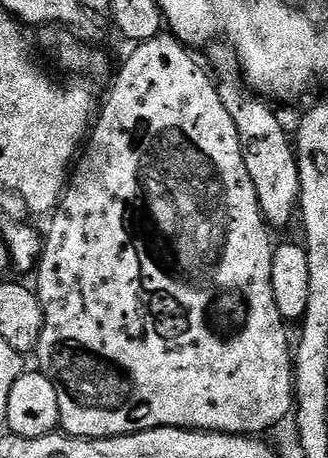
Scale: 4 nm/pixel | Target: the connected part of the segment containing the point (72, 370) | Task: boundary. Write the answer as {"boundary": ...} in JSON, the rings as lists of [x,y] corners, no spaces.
{"boundary":[[[161,35],[161,36],[159,36],[159,37],[154,37],[154,38],[152,38],[152,39],[150,39],[150,40],[149,40],[149,41],[141,41],[141,42],[139,42],[139,44],[137,44],[137,45],[136,45],[136,46],[135,46],[135,48],[133,48],[133,49],[136,49],[136,50],[134,50],[134,51],[133,51],[133,53],[132,53],[132,54],[130,54],[130,55],[129,55],[129,57],[128,57],[128,58],[126,58],[126,59],[125,59],[125,61],[124,61],[124,66],[122,66],[122,67],[121,67],[121,69],[120,69],[120,70],[118,70],[118,71],[117,71],[117,73],[116,73],[116,78],[114,78],[114,79],[113,79],[113,81],[112,81],[112,90],[110,90],[110,91],[109,91],[109,93],[108,93],[108,102],[106,102],[106,103],[105,103],[105,105],[104,105],[104,106],[102,106],[102,107],[101,107],[101,109],[100,109],[100,106],[99,106],[99,109],[98,109],[98,116],[97,116],[97,117],[96,117],[96,118],[95,118],[95,121],[94,121],[94,124],[93,124],[93,125],[92,125],[92,126],[91,126],[91,129],[90,129],[90,136],[89,136],[89,137],[88,137],[88,138],[87,138],[87,141],[86,141],[86,144],[85,144],[85,145],[84,145],[84,146],[83,146],[83,149],[82,149],[82,152],[81,152],[81,153],[80,153],[80,154],[79,154],[79,157],[78,157],[78,160],[77,160],[77,161],[76,161],[76,162],[75,162],[75,165],[74,165],[74,168],[73,168],[73,169],[72,169],[72,170],[71,170],[71,173],[70,173],[70,184],[69,184],[69,185],[68,185],[68,186],[67,186],[67,188],[65,188],[65,191],[64,191],[64,196],[63,196],[63,197],[61,197],[61,198],[60,198],[60,203],[59,203],[59,205],[57,205],[57,206],[56,206],[56,208],[55,208],[55,210],[54,210],[54,212],[53,212],[53,213],[52,213],[52,214],[51,214],[51,217],[50,217],[50,220],[52,220],[52,222],[50,222],[50,223],[49,223],[49,225],[48,225],[48,233],[47,233],[47,229],[46,229],[46,236],[45,236],[45,237],[44,237],[44,238],[43,238],[43,241],[42,241],[42,252],[41,252],[41,254],[40,254],[40,259],[39,259],[39,262],[38,262],[38,268],[37,268],[37,269],[36,269],[36,270],[35,270],[35,273],[34,273],[34,278],[35,278],[35,277],[36,277],[36,285],[35,285],[35,284],[34,284],[34,292],[35,292],[35,295],[36,295],[36,297],[37,297],[37,299],[38,299],[38,300],[39,300],[39,301],[40,301],[40,305],[41,305],[41,307],[42,307],[42,309],[43,309],[43,310],[44,310],[44,324],[43,324],[43,326],[42,326],[42,327],[41,327],[41,331],[40,331],[40,335],[39,335],[39,337],[38,337],[38,342],[37,342],[37,345],[36,345],[36,347],[35,347],[35,350],[34,350],[34,355],[35,355],[35,357],[36,357],[36,356],[37,356],[37,357],[38,357],[38,363],[39,363],[39,365],[37,365],[37,366],[38,366],[38,367],[39,367],[39,370],[40,370],[40,371],[41,371],[41,372],[42,372],[42,373],[44,373],[44,374],[45,374],[45,375],[46,375],[46,376],[47,376],[47,377],[48,377],[48,378],[50,378],[50,379],[51,379],[51,382],[52,382],[52,383],[54,383],[54,385],[55,385],[55,391],[56,391],[56,392],[58,392],[58,411],[59,411],[59,412],[60,412],[60,429],[61,429],[61,430],[63,430],[63,432],[65,432],[65,433],[67,433],[67,434],[68,434],[68,436],[69,436],[69,437],[113,437],[113,436],[114,436],[114,435],[126,435],[126,434],[127,434],[127,433],[133,433],[133,432],[134,432],[134,431],[146,431],[146,430],[147,430],[147,429],[153,429],[153,428],[154,428],[154,427],[178,427],[178,428],[179,428],[179,429],[207,429],[207,430],[209,430],[209,431],[211,431],[211,432],[214,432],[214,433],[243,433],[243,434],[245,434],[245,435],[260,435],[260,434],[263,434],[263,432],[262,432],[262,431],[263,431],[263,429],[268,429],[268,428],[270,428],[270,427],[271,427],[271,425],[276,425],[276,424],[278,424],[278,423],[279,423],[279,421],[280,421],[280,420],[282,420],[282,419],[283,419],[283,417],[284,417],[284,416],[286,416],[286,415],[287,415],[287,413],[288,413],[288,416],[289,416],[289,414],[291,414],[291,413],[292,413],[292,412],[293,412],[293,409],[294,409],[294,349],[293,349],[293,346],[292,346],[292,345],[291,345],[291,344],[290,344],[290,341],[289,341],[289,345],[288,345],[288,329],[289,329],[289,326],[288,326],[288,325],[287,325],[287,324],[286,324],[286,322],[285,322],[285,319],[284,319],[284,316],[283,316],[283,315],[281,315],[281,314],[280,314],[280,312],[279,312],[279,311],[278,311],[278,303],[274,303],[274,287],[273,287],[273,286],[272,286],[272,251],[273,251],[273,248],[274,248],[274,241],[271,241],[271,239],[270,239],[270,238],[268,238],[268,233],[269,233],[269,234],[270,234],[270,229],[269,229],[269,226],[268,226],[268,225],[267,225],[267,224],[266,224],[266,222],[265,222],[265,220],[264,220],[264,214],[263,214],[263,213],[262,213],[262,211],[261,211],[261,209],[260,209],[260,204],[259,204],[259,203],[258,203],[258,195],[257,195],[257,191],[255,191],[255,190],[254,190],[254,179],[250,179],[250,171],[247,171],[247,169],[246,169],[246,159],[242,159],[242,143],[241,143],[241,142],[240,142],[240,140],[239,140],[239,139],[238,139],[238,127],[234,127],[234,119],[230,119],[230,115],[229,115],[229,113],[228,113],[228,112],[226,112],[226,107],[222,107],[222,106],[221,106],[221,105],[220,105],[220,104],[218,104],[218,103],[212,103],[212,105],[208,105],[208,73],[209,73],[209,70],[208,70],[208,69],[207,69],[207,68],[205,68],[205,69],[206,69],[206,70],[204,70],[204,69],[203,69],[203,67],[202,67],[202,66],[200,66],[200,65],[199,65],[199,63],[198,63],[198,62],[196,62],[196,61],[195,61],[195,59],[194,59],[194,58],[192,58],[192,57],[191,57],[191,55],[190,55],[190,54],[188,54],[188,53],[191,53],[191,52],[190,52],[190,49],[189,49],[189,46],[187,46],[187,45],[184,45],[184,44],[182,44],[182,43],[181,43],[181,42],[180,42],[180,41],[178,41],[178,40],[175,40],[175,39],[173,39],[173,38],[172,38],[172,37],[171,37],[171,36],[168,36],[168,35]]]}

